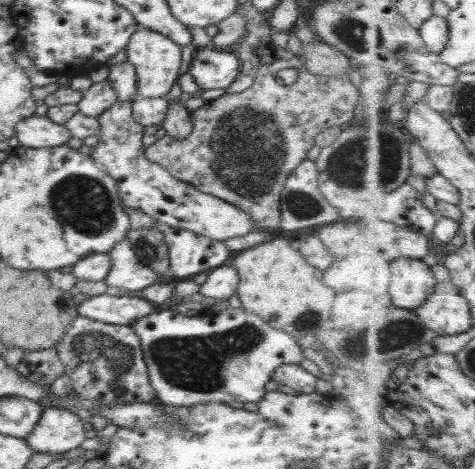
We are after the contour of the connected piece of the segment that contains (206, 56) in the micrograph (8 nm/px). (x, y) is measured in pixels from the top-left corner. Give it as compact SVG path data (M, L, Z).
M213 48L196 49L188 70L201 88L201 92L212 88L228 88L241 74L239 58L234 53Z

